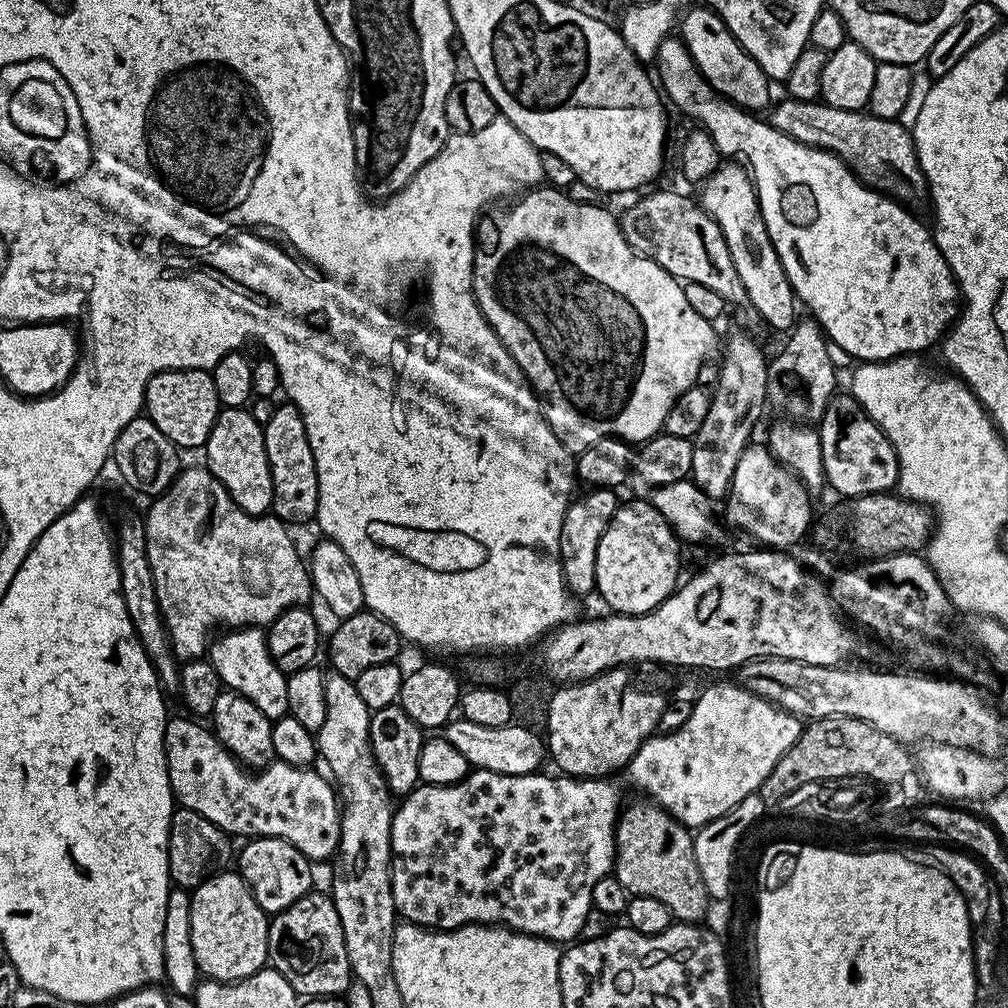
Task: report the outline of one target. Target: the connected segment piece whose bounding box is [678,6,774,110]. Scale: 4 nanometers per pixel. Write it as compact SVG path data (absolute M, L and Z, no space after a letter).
M707 6L689 7L678 21L678 36L688 48L690 58L698 66L698 70L712 87L712 91L737 104L745 110L767 109L773 103L774 97L768 87L768 75L758 66L758 62L734 38L724 25L724 19Z

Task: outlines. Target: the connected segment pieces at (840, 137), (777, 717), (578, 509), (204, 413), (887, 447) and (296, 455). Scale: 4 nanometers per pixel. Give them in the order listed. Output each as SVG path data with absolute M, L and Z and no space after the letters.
M791 98L773 103L767 109L766 119L774 130L794 138L811 148L824 148L843 160L852 173L865 184L885 196L900 201L909 209L916 210L920 203L929 199L928 183L922 166L918 162L916 144L909 129L902 127L898 120L878 118L867 110L847 112L838 110L820 100L802 102Z
M739 683L712 684L700 697L695 697L692 713L681 728L673 732L653 734L626 765L626 773L641 788L649 801L666 809L671 816L689 830L698 830L714 818L726 814L742 798L759 793L766 774L774 770L778 758L794 746L802 731L801 717L791 716L768 700L755 696Z
M593 488L585 493L585 496L577 495L569 503L562 518L560 531L560 565L564 584L576 598L593 595L596 592L598 542L602 534L606 534L606 526L610 526L618 507L617 493L613 489Z
M174 368L170 372L160 372L144 387L143 411L181 450L203 449L210 438L210 430L214 430L221 407L212 373L202 368Z
M837 394L826 406L818 425L822 442L822 466L829 489L833 488L844 498L870 496L874 492L888 492L897 487L900 463L894 446L884 431L862 410L850 394Z
M284 402L281 408L272 412L272 417L263 421L264 441L266 442L266 458L270 462L270 478L274 486L271 515L286 526L292 524L312 524L318 510L318 470L314 466L314 450L310 450L310 438L306 438L306 426L302 422L302 414L290 402Z

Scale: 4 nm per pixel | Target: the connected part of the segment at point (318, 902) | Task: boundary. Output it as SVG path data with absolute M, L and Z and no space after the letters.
M319 890L307 892L298 902L286 910L275 913L268 921L268 964L275 968L296 992L297 997L339 997L347 993L352 971L346 958L346 942L342 938L342 922L338 922L338 910L331 895L324 896Z

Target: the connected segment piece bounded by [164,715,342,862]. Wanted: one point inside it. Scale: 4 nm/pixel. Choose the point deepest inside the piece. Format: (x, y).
(294, 804)

